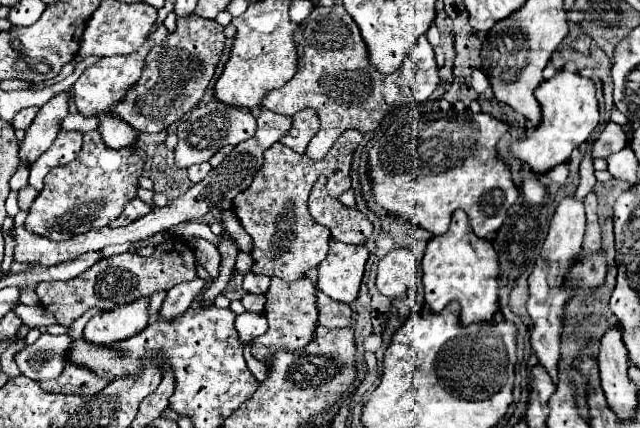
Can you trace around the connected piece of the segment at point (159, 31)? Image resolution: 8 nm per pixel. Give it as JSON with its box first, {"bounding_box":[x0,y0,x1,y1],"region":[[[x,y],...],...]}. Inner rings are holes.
{"bounding_box":[74,24,166,116],"region":[[[158,24],[158,28],[148,36],[148,40],[142,44],[142,48],[138,52],[132,52],[132,54],[124,54],[124,56],[104,56],[100,58],[96,64],[88,66],[84,70],[84,74],[76,80],[74,84],[74,96],[76,96],[76,106],[78,106],[78,112],[84,114],[84,116],[96,116],[100,112],[110,112],[112,110],[112,104],[116,104],[118,100],[122,100],[122,94],[140,78],[140,72],[142,72],[142,66],[144,66],[144,58],[148,54],[148,50],[166,40],[166,26],[164,24]]]}

